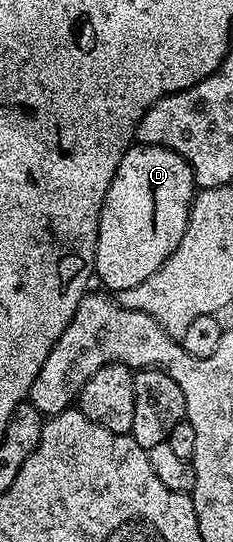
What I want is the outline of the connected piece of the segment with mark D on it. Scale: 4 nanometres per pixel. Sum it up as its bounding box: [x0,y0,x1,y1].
[93,145,194,292]

